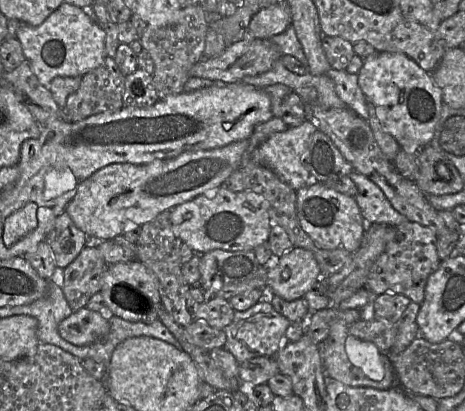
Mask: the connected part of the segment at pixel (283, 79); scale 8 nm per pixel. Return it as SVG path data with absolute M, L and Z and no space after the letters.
M278 59L269 71L256 76L244 77L240 83L260 89L273 84L283 84L292 90L297 90L303 87L314 87L314 78L308 72L308 69L303 75L297 75L289 71Z

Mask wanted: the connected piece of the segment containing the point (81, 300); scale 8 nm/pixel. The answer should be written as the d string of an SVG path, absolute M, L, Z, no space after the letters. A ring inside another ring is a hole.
M85 246L65 267L63 293L73 311L86 307L89 299L101 291L103 276L109 265L95 246Z

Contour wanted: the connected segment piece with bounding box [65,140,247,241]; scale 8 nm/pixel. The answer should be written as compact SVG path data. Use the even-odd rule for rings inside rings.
M247 140L199 151L184 151L170 159L156 159L148 164L110 164L84 180L65 211L77 228L89 238L111 240L126 231L154 219L159 213L173 209L203 194L210 194L239 169Z

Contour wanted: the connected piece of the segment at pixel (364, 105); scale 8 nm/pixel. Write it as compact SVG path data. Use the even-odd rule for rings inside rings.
M333 68L327 75L333 81L335 91L345 105L361 118L368 120L368 100L359 87L358 75Z

